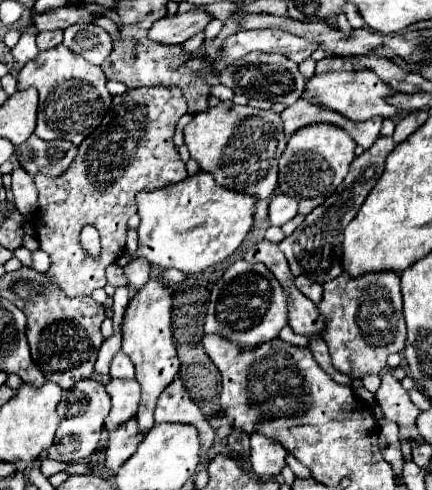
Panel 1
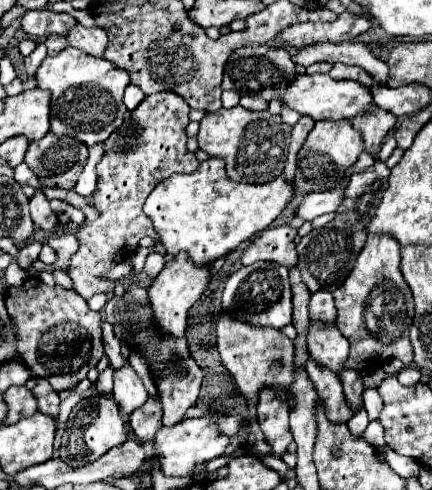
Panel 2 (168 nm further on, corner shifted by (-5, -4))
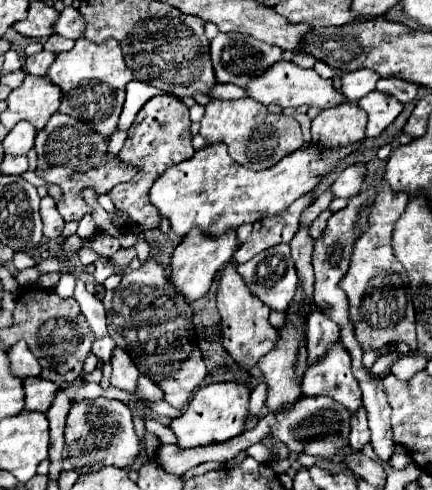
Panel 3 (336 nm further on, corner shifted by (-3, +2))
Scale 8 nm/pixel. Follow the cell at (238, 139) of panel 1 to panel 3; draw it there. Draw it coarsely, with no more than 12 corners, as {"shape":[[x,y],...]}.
{"shape":[[210,100],[200,134],[252,170],[304,144],[292,116]]}

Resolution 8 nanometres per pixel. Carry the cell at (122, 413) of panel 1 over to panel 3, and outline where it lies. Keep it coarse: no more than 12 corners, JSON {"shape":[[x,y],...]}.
{"shape":[[120,346],[112,350],[112,386],[136,392],[138,368]]}

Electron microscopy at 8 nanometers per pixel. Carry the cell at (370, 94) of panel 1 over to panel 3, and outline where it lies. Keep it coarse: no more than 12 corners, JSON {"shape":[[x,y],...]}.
{"shape":[[280,60],[246,96],[280,106],[344,102],[332,80]]}

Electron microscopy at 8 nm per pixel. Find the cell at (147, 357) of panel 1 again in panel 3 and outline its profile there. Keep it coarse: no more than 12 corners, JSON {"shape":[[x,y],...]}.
{"shape":[[192,228],[172,256],[172,284],[202,298],[238,250],[236,230]]}

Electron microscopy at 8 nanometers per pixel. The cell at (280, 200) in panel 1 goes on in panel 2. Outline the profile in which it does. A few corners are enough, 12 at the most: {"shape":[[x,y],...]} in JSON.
{"shape":[[348,176],[338,190],[306,194],[296,216],[314,220],[342,202]]}

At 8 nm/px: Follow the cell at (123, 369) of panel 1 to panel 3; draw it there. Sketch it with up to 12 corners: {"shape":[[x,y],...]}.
{"shape":[[76,282],[74,298],[96,338],[106,336],[106,310]]}

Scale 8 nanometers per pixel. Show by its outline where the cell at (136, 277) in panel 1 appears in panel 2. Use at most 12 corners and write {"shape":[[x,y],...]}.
{"shape":[[158,252],[148,254],[144,272],[150,278],[164,268],[166,258]]}

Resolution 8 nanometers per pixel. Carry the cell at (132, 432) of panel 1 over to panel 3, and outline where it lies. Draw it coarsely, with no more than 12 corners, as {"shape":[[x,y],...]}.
{"shape":[[140,376],[136,394],[144,402],[156,402],[164,398],[164,392]]}

